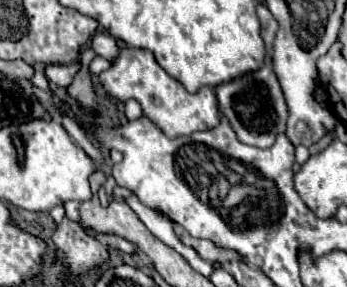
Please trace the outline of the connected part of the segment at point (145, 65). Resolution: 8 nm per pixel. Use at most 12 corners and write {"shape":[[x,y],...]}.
{"shape":[[119,47],[99,81],[139,101],[167,137],[219,123],[213,89],[197,93],[151,51]]}

